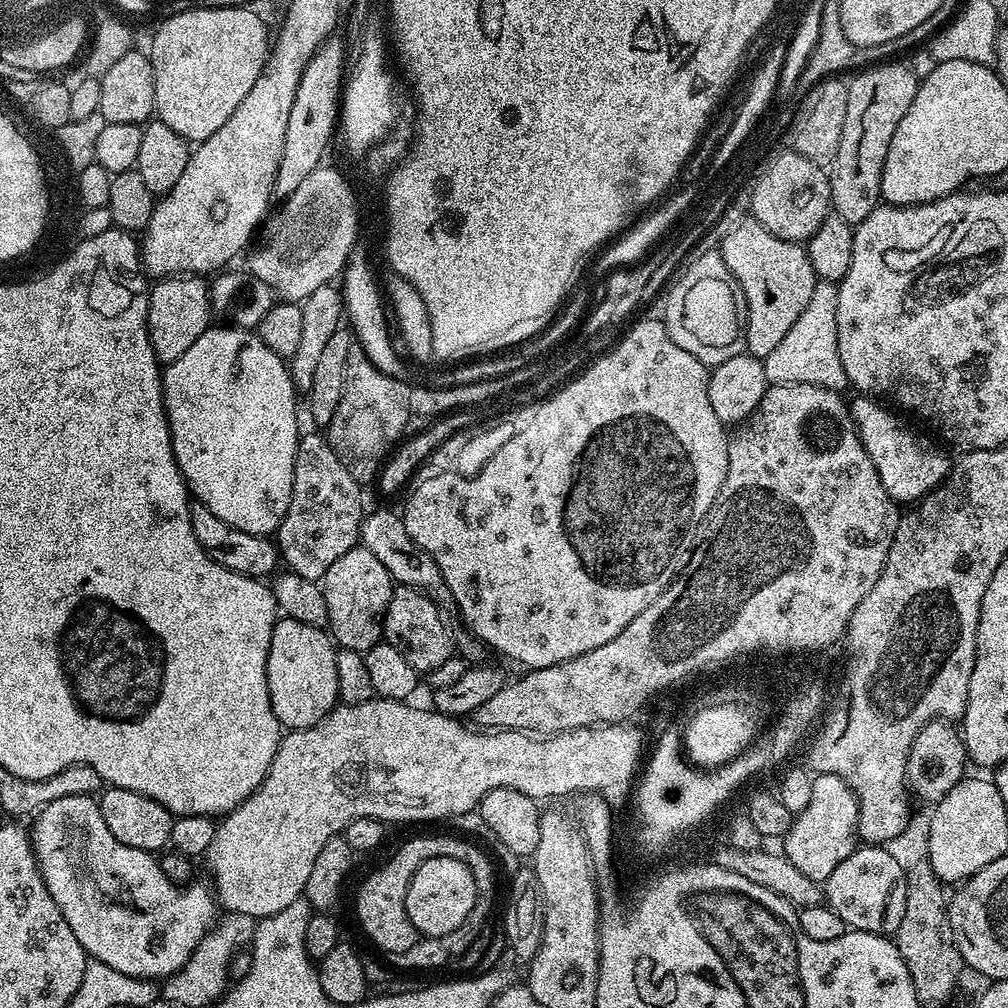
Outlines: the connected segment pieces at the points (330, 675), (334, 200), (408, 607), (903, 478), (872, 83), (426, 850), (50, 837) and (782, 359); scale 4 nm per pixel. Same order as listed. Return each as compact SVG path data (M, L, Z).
M287 618L277 619L270 638L266 678L270 706L285 729L295 730L321 724L336 707L339 694L337 651L337 645L324 628L306 626L306 622Z
M327 166L314 169L302 181L302 186L298 186L298 190L294 190L294 194L287 196L281 204L284 205L267 217L259 233L258 243L251 249L253 252L248 260L248 268L252 272L249 273L255 279L266 282L266 286L270 286L281 301L302 302L314 294L318 286L333 283L343 273L350 254L357 247L356 231L360 228L360 212L356 209L356 196L347 178L338 169Z
M393 587L384 615L383 639L394 646L394 650L398 650L398 654L402 654L402 658L406 658L406 662L410 662L417 673L432 672L454 655L454 636L451 631L448 633L448 628L449 625L440 617L439 608L426 594L416 588Z
M863 394L855 398L857 400L850 404L850 416L858 425L858 435L864 443L864 451L870 454L872 466L878 470L880 484L887 490L889 500L895 500L900 506L912 506L944 483L948 477L950 456L948 460L947 454L943 452L945 449L939 443L931 444L926 437L907 428L899 420L901 417L879 399Z
M880 62L857 71L846 85L846 122L842 122L842 138L838 154L830 165L828 181L832 191L831 211L850 225L858 225L881 203L882 166L886 166L886 150L890 138L898 130L910 102L914 102L917 79L907 63Z
M452 834L456 836L412 836L388 861L385 862L381 868L376 868L364 881L358 884L355 889L354 894L362 894L362 902L406 902L406 890L410 890L410 878L414 871L414 865L421 860L429 860L435 856L445 856L446 858L454 858L458 862L463 862L468 860L466 866L472 872L472 877L474 882L480 880L480 888L484 888L484 904L488 903L488 892L493 895L497 895L498 884L496 883L496 876L492 873L492 864L488 861L488 856L479 848L476 844L471 844L473 842L471 839L465 838L460 834Z
M92 796L58 798L58 802L50 802L50 806L35 813L32 822L33 824L30 824L32 852L36 855L36 863L40 865L40 873L46 882L46 890L50 890L50 896L54 898L54 902L58 902L58 910L62 910L62 918L66 918L70 930L74 930L74 938L78 938L78 942L82 942L84 951L95 963L103 966L107 971L109 968L110 971L117 972L120 976L133 976L136 980L157 980L157 982L174 975L178 970L182 970L195 947L198 946L203 936L211 931L218 919L218 901L213 889L207 883L204 885L189 882L181 887L170 878L166 878L166 874L162 874L160 861L153 853L146 850L134 850L130 846L122 846L122 842L118 842L118 838L114 838L114 834L110 834L106 821L102 818L99 803Z
M817 280L814 286L814 294L810 294L810 302L806 302L806 310L802 310L802 314L798 314L798 318L794 321L794 326L790 326L790 331L782 337L782 342L778 342L778 346L774 346L774 350L770 350L768 356L763 357L764 369L766 370L766 378L769 384L809 384L815 388L828 388L833 394L843 393L843 388L849 387L846 378L846 370L842 370L842 358L838 358L838 287L830 280Z

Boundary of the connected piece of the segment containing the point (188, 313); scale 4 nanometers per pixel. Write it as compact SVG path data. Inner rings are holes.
M200 274L165 276L151 285L148 293L148 333L154 354L161 365L173 364L210 326L213 319L212 299L208 293L209 281Z

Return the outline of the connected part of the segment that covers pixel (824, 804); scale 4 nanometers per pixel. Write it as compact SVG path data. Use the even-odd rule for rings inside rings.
M819 774L812 781L810 806L804 812L795 813L787 836L782 840L782 851L806 878L823 882L834 874L840 862L846 862L858 847L858 802L852 787L834 774Z

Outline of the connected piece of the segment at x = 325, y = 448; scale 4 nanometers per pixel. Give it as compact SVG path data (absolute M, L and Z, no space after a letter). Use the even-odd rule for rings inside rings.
M316 430L313 431L305 431L296 447L290 506L274 533L274 540L278 545L279 559L283 563L284 560L288 563L285 564L287 571L298 574L307 580L320 582L323 581L326 570L330 570L330 566L334 566L334 562L338 562L338 558L342 558L342 554L346 554L346 550L360 544L360 523L364 521L366 507L364 508L364 500L360 497L362 485L354 478L350 478L350 470L346 470L346 466L342 466L342 458L338 458L338 454L334 454L327 435Z

